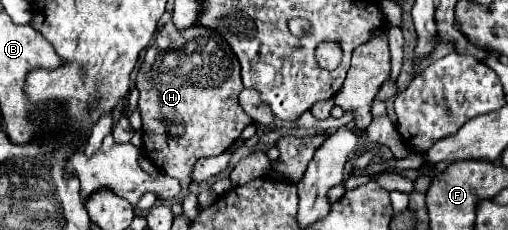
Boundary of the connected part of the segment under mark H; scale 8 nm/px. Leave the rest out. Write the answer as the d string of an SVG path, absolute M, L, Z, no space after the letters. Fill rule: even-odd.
M168 21L154 35L154 41L144 55L144 61L136 77L136 85L140 89L140 113L144 133L142 143L146 159L152 161L160 173L166 173L178 179L182 187L188 187L192 183L190 175L194 163L228 151L234 145L234 141L240 139L244 127L252 123L250 115L246 115L238 103L240 89L244 89L240 87L240 83L240 63L234 51L230 51L230 45L222 39L222 35L198 25L178 29L172 21Z

